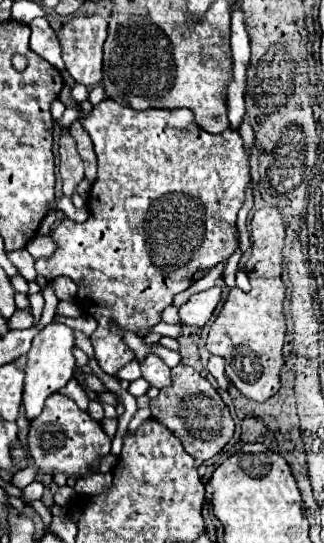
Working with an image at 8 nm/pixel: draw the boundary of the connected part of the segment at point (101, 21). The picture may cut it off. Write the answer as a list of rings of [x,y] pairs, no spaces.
[[[75,16],[61,24],[57,38],[63,50],[65,68],[71,72],[73,80],[85,86],[93,86],[101,82],[101,56],[103,56],[103,42],[107,38],[107,20],[103,16]]]

